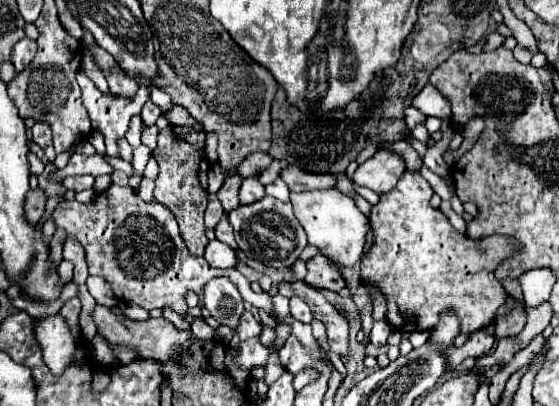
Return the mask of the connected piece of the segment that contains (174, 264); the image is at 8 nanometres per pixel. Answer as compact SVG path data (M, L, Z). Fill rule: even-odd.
M111 184L109 190L101 192L97 200L89 204L61 200L53 210L53 222L57 228L67 232L67 238L79 240L79 244L85 248L89 274L105 278L119 302L133 302L145 310L167 306L185 316L187 292L199 292L209 278L225 274L239 288L245 302L265 310L273 320L277 320L273 300L267 292L253 292L251 284L239 270L217 270L209 266L203 256L189 254L171 210L157 200L143 202L131 186Z

